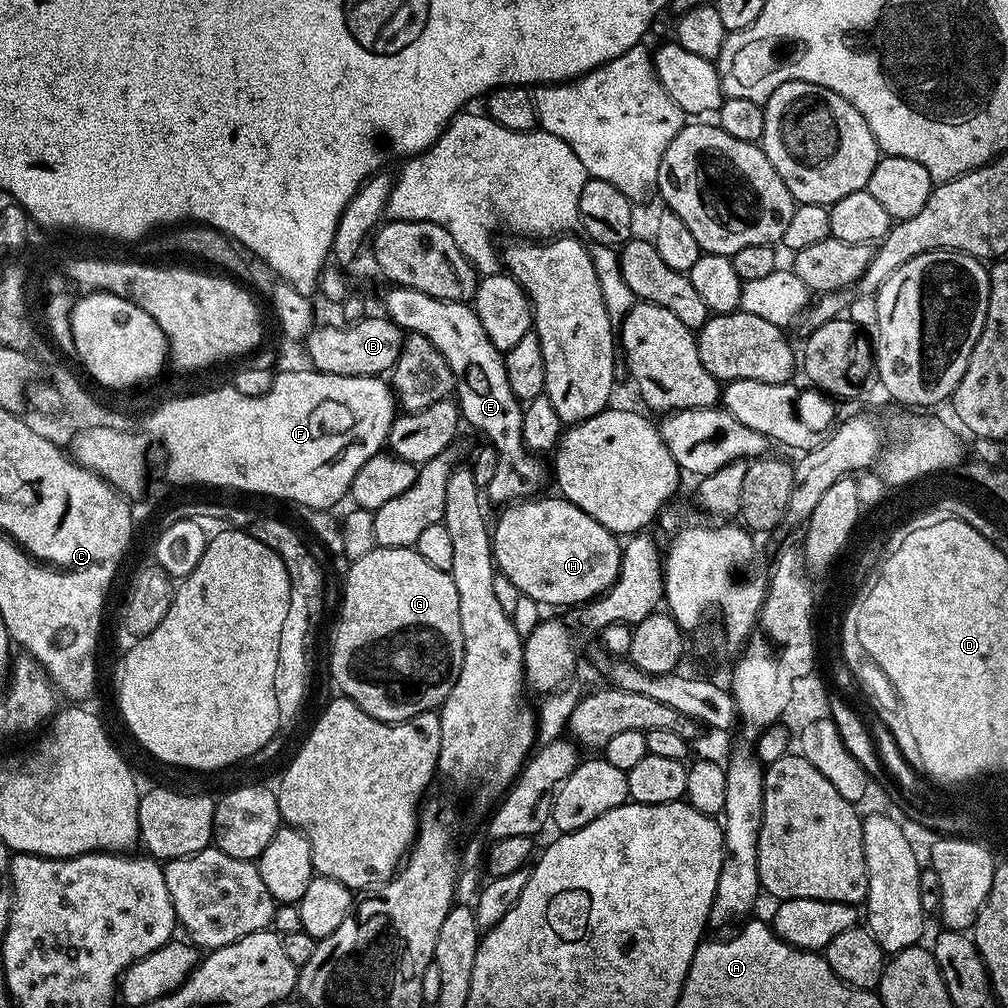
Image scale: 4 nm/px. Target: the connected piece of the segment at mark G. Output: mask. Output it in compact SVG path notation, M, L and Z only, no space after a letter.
M374 547L370 554L362 554L362 558L351 561L347 565L348 577L344 580L344 605L340 608L340 621L336 624L336 633L332 636L332 676L341 688L343 695L353 700L370 718L381 720L387 724L397 724L403 720L414 718L423 712L439 709L444 699L450 694L458 674L462 670L464 643L462 642L462 618L458 618L458 590L454 590L451 572L438 570L438 566L430 566L422 554L411 548Z

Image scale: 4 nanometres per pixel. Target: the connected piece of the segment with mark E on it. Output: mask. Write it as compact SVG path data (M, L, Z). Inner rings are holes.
M389 287L384 296L384 308L388 319L404 329L405 333L426 338L446 358L454 377L454 396L458 401L460 415L465 425L469 424L476 432L481 432L487 443L494 446L498 454L498 470L494 470L494 478L490 478L486 489L486 496L499 506L507 506L521 498L532 498L544 484L544 464L539 455L528 451L522 438L522 418L524 417L524 404L510 390L510 378L506 378L506 366L503 355L490 342L482 322L478 318L475 307L468 302L450 302L442 298L430 298L430 294L422 294L422 290Z

